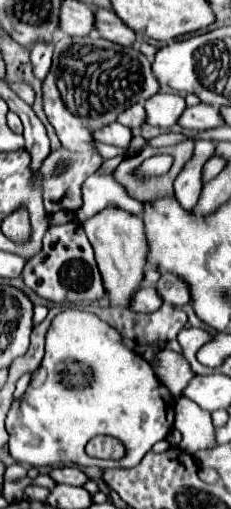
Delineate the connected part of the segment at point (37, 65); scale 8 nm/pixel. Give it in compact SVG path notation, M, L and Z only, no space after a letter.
M34 42L30 46L30 62L32 62L32 70L34 76L44 80L48 70L50 70L50 60L52 60L52 44L42 44L42 42Z

